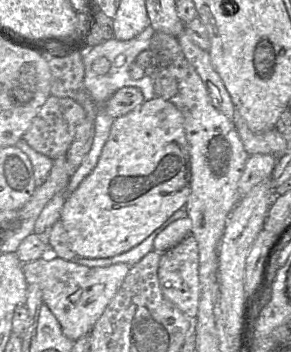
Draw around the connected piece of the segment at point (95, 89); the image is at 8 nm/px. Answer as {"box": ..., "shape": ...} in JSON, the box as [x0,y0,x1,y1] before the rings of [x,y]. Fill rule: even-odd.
{"box":[81,25,156,105],"shape":[[[149,25],[138,36],[128,41],[119,41],[112,38],[95,46],[84,44],[86,49],[81,52],[84,64],[83,89],[97,105],[106,103],[116,91],[123,87],[138,88],[146,101],[156,97],[153,89],[153,79],[150,74],[145,74],[139,80],[134,80],[129,75],[130,65],[135,61],[140,52],[149,49],[154,33],[155,30]],[[99,57],[107,58],[110,63],[110,69],[105,75],[97,75],[92,70],[92,63]]]}

